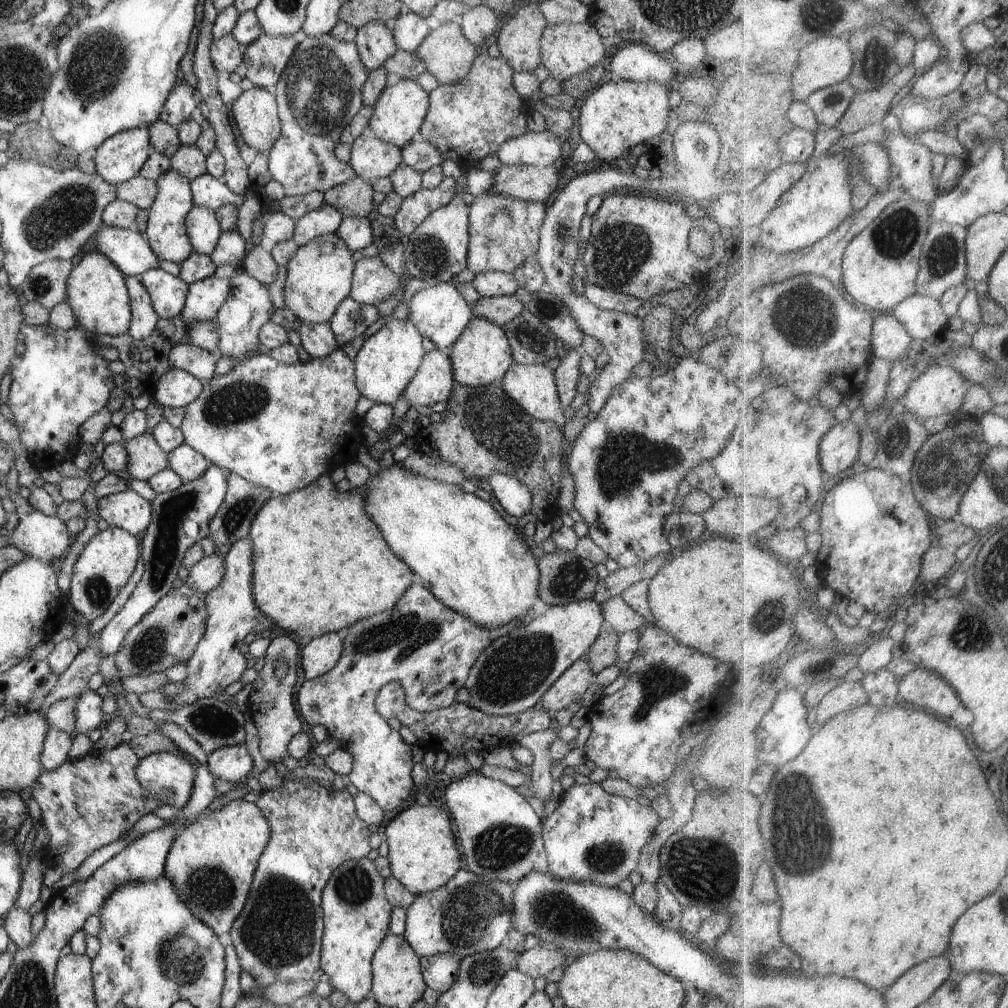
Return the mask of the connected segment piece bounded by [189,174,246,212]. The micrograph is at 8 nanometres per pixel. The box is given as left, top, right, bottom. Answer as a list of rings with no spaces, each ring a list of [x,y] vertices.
[[[210,174],[198,176],[189,184],[194,205],[211,209],[214,212],[226,204],[240,207],[246,198],[245,195],[235,194],[222,179],[216,179]]]

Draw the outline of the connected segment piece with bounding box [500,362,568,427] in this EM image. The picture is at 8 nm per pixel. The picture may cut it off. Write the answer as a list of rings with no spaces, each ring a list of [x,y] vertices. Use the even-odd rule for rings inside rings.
[[[514,362],[512,366],[510,366],[510,370],[506,372],[506,376],[504,376],[500,382],[501,388],[506,392],[506,395],[528,414],[528,416],[532,416],[534,420],[540,422],[556,422],[560,427],[562,427],[564,422],[568,422],[568,420],[564,420],[564,416],[562,416],[555,377],[548,366],[540,363],[526,366]]]

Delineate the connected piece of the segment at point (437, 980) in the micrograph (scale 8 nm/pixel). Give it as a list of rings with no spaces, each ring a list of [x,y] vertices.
[[[450,954],[422,957],[420,967],[427,987],[439,994],[447,992],[448,988],[452,988],[452,984],[458,980],[459,962],[458,957]]]

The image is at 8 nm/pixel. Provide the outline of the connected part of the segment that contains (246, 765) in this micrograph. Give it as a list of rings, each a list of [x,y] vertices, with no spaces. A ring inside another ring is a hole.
[[[246,744],[220,748],[208,756],[208,769],[212,777],[231,784],[245,781],[253,766]]]

